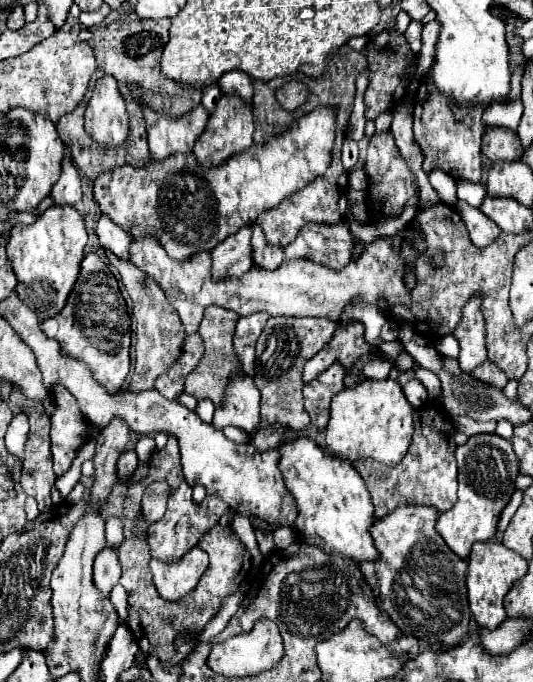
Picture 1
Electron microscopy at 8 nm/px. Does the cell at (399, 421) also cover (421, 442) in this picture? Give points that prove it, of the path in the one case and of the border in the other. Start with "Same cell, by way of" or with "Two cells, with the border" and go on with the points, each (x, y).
Two cells, with the border (353, 462), (370, 458), (390, 467), (398, 465), (406, 456), (413, 437), (413, 408)

